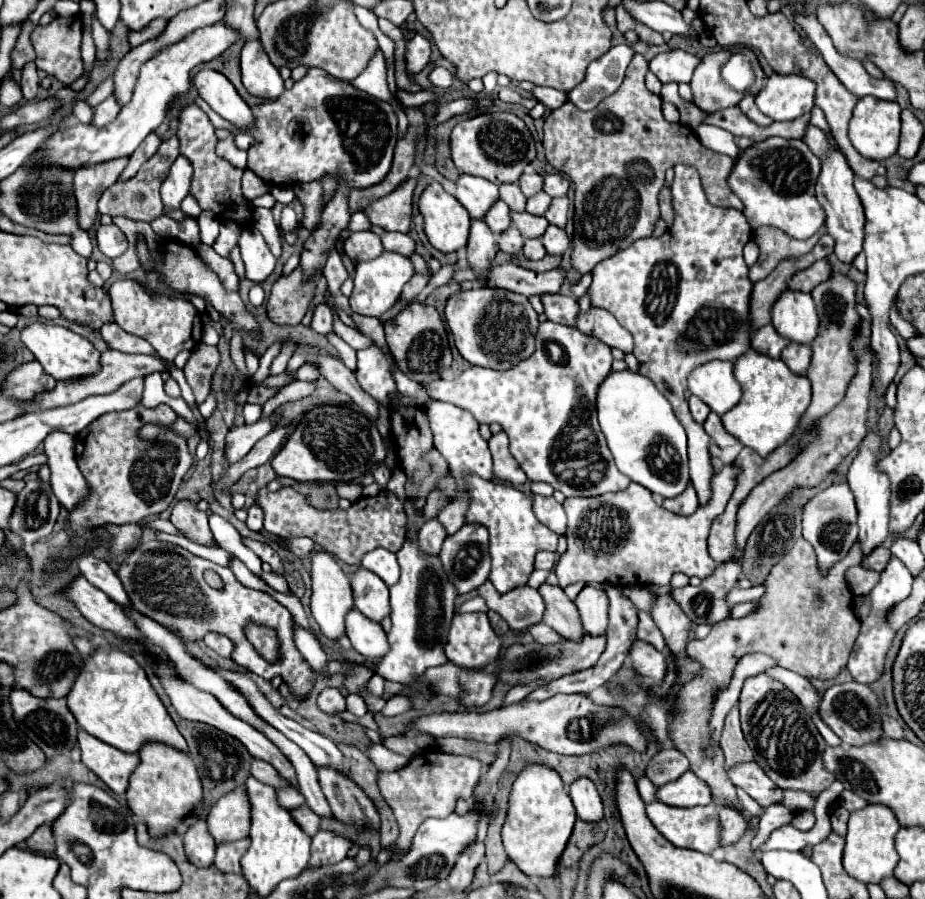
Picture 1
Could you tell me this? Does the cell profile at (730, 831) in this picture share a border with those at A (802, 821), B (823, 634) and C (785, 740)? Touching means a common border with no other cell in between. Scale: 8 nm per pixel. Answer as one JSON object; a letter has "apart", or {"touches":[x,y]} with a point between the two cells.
{"A":"apart","B":{"touches":[730,806]},"C":"apart"}

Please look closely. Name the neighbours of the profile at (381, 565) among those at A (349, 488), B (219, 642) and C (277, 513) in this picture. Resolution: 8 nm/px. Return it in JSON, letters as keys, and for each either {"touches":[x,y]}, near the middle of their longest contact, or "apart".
{"A":"apart","B":"apart","C":{"touches":[374,549]}}

